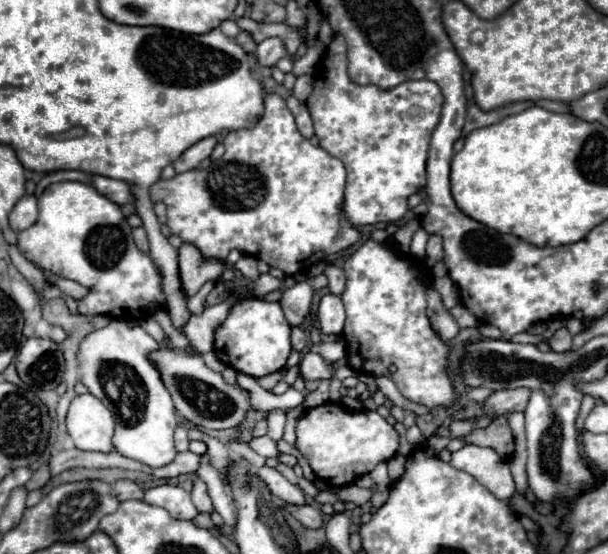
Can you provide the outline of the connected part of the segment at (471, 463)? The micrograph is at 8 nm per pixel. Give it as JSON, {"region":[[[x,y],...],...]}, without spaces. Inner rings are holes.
{"region":[[[465,445],[459,451],[451,453],[449,463],[473,475],[483,487],[487,487],[495,497],[503,501],[507,501],[515,493],[515,481],[509,465],[493,449]]]}

